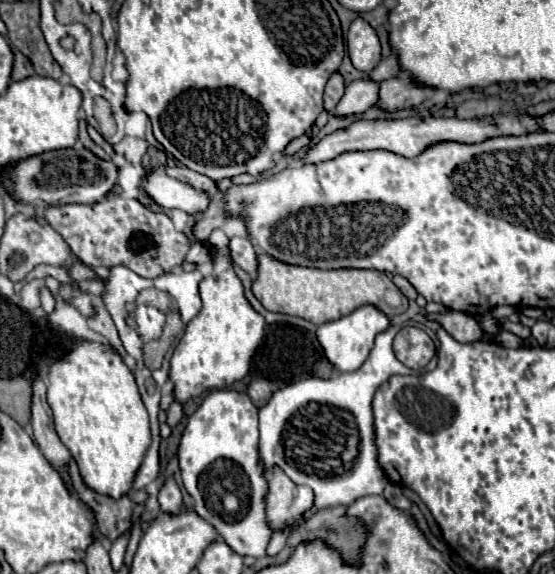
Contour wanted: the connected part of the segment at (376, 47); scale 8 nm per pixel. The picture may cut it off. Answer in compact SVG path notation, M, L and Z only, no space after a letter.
M357 18L347 34L349 44L349 58L353 66L361 72L371 72L381 62L381 42L375 30L361 18Z

